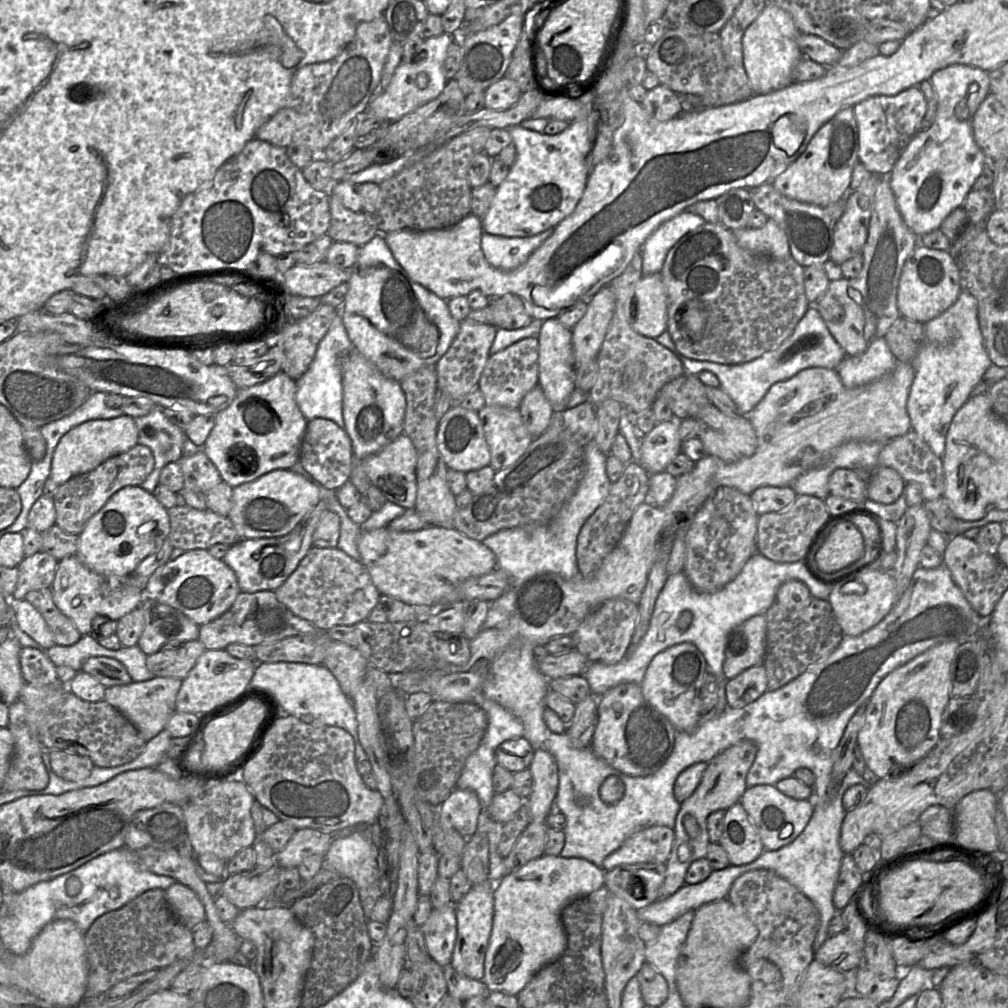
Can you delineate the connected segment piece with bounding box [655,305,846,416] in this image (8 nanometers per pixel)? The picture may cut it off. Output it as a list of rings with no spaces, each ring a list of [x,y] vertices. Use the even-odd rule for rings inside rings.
[[[814,305],[808,307],[793,333],[779,346],[754,360],[741,364],[720,364],[689,359],[678,351],[667,331],[664,331],[655,340],[668,348],[682,362],[686,371],[685,374],[698,376],[702,371],[714,373],[719,379],[719,387],[734,401],[739,412],[745,416],[754,409],[775,383],[786,380],[801,370],[812,367],[836,369],[846,357],[845,351],[830,333]]]

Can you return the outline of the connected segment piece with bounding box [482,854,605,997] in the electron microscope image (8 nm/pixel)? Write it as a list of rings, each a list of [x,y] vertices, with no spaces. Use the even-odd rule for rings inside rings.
[[[542,855],[520,869],[505,875],[495,884],[494,915],[484,963],[482,982],[490,992],[499,991],[517,997],[532,977],[544,966],[558,959],[567,947],[561,912],[572,900],[588,895],[605,885],[605,871],[583,858]]]

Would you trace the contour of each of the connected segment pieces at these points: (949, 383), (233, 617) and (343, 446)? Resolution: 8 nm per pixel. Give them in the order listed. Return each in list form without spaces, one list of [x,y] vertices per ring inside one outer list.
[[[961,291],[957,300],[939,316],[924,323],[926,343],[912,361],[915,370],[913,383],[907,399],[907,412],[911,430],[926,442],[933,453],[942,459],[945,452],[946,435],[958,409],[970,398],[972,389],[983,379],[992,361],[986,351],[978,320],[977,299]]]
[[[263,590],[254,593],[240,592],[226,612],[199,627],[198,639],[207,650],[219,650],[232,643],[256,646],[294,635],[317,634],[318,631],[326,630],[320,630],[311,622],[295,615],[277,599],[274,591]]]
[[[315,418],[307,423],[299,462],[302,467],[323,487],[337,490],[350,479],[353,462],[352,443],[344,428],[324,418]]]

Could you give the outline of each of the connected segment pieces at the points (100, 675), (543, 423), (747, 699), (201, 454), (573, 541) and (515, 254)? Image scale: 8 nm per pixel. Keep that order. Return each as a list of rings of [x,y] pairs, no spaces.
[[[105,656],[86,659],[81,671],[94,676],[105,687],[133,682],[126,667],[118,660]]]
[[[538,384],[522,399],[519,410],[524,424],[534,438],[545,432],[554,413],[551,404]]]
[[[763,664],[745,669],[726,682],[727,704],[731,708],[742,708],[767,691],[767,674]]]
[[[202,449],[192,456],[182,457],[178,462],[186,489],[206,493],[223,481],[217,468]]]
[[[594,440],[584,446],[584,452],[584,476],[574,494],[550,523],[503,529],[482,541],[495,554],[497,568],[503,569],[509,577],[509,588],[489,604],[483,629],[501,627],[503,622],[509,620],[514,610],[516,589],[533,576],[550,572],[570,580],[580,575],[576,556],[578,535],[587,519],[605,501],[612,484],[606,473],[607,455],[598,448]]]
[[[555,227],[531,237],[503,237],[483,233],[481,248],[487,262],[494,268],[513,270],[527,261],[529,256],[547,239]]]

